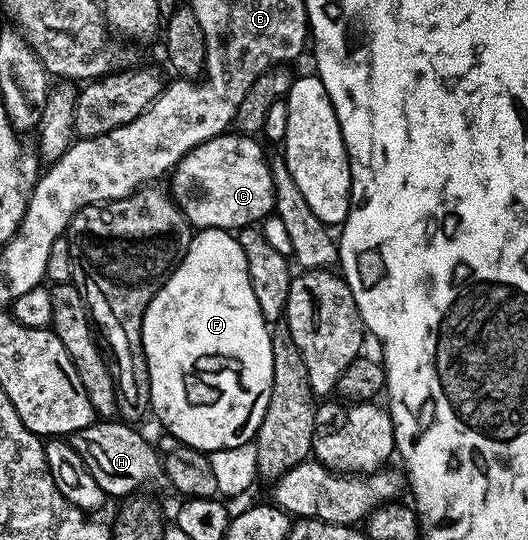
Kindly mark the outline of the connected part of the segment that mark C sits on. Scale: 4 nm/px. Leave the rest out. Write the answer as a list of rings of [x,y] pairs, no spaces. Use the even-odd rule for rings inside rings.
[[[226,131],[207,139],[182,158],[172,177],[171,196],[190,226],[198,230],[236,231],[250,223],[261,223],[275,209],[273,172],[260,143],[249,135]]]

